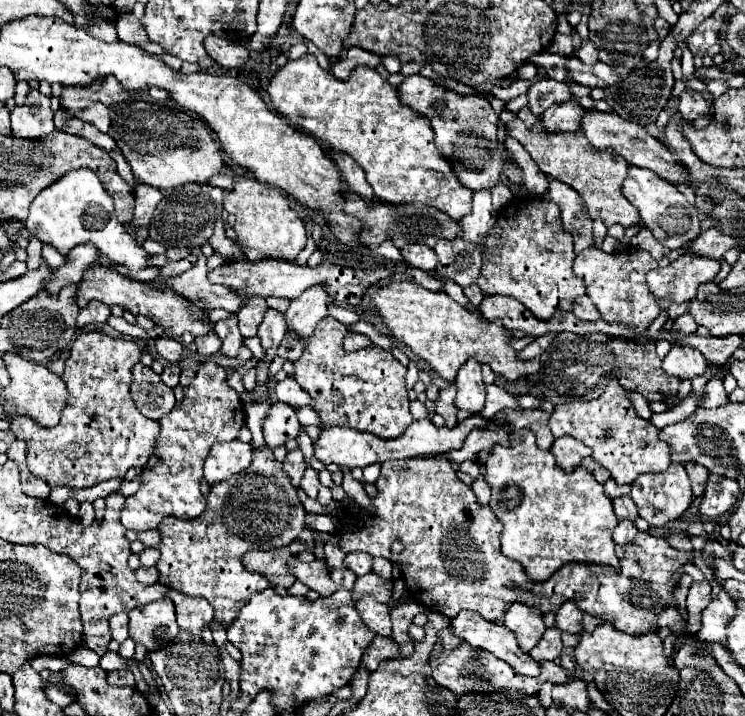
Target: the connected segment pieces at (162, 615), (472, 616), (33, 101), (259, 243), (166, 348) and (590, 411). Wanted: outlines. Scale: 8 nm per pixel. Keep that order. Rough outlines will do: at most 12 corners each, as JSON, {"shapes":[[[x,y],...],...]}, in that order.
{"shapes":[[[150,602],[128,612],[130,638],[148,652],[178,636],[174,602]],[[476,612],[452,620],[456,636],[506,660],[524,676],[538,676],[540,662],[522,652],[514,632]],[[30,88],[12,110],[12,134],[42,138],[52,132],[50,100]],[[240,176],[224,194],[238,242],[296,260],[306,230],[288,198]],[[168,336],[156,340],[156,350],[168,364],[178,364],[184,344]],[[612,378],[592,402],[562,402],[554,438],[590,446],[618,484],[666,472],[670,448]]]}

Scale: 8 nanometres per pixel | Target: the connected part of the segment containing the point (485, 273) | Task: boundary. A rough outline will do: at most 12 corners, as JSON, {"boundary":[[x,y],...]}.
{"boundary":[[554,202],[498,212],[484,294],[540,320],[586,294]]}

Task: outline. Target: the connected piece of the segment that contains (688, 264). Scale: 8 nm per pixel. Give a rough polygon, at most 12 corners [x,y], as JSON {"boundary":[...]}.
{"boundary":[[682,254],[646,274],[656,298],[688,302],[720,262]]}

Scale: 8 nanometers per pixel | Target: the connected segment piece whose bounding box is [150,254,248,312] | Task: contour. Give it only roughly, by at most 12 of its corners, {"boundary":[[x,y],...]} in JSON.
{"boundary":[[200,254],[184,274],[158,276],[152,288],[172,290],[206,310],[238,312],[248,298],[210,284]]}

